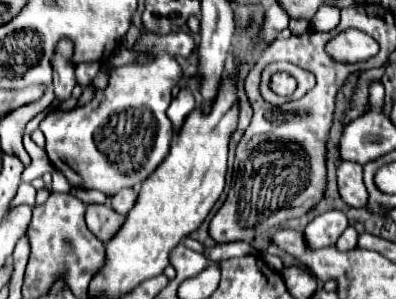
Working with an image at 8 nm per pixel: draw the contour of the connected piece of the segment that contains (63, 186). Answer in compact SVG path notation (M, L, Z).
M54 169L52 171L52 191L56 191L56 193L70 193L70 189L72 189L70 181L62 173L58 173Z

